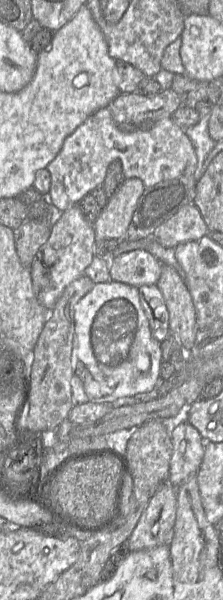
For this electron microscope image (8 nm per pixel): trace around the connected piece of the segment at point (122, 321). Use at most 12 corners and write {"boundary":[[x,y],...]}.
{"boundary":[[96,283],[74,307],[74,404],[160,382],[138,287]]}

